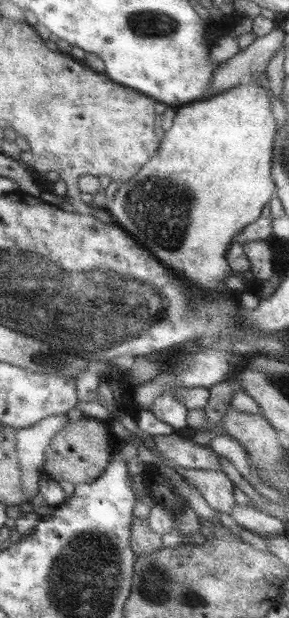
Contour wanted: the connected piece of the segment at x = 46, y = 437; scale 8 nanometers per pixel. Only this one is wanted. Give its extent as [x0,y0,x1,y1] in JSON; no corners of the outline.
[18,414,70,503]

